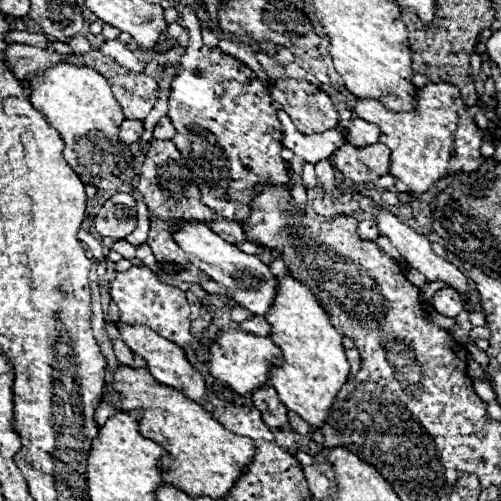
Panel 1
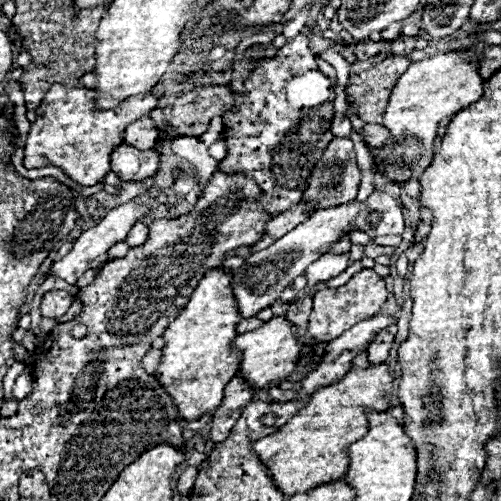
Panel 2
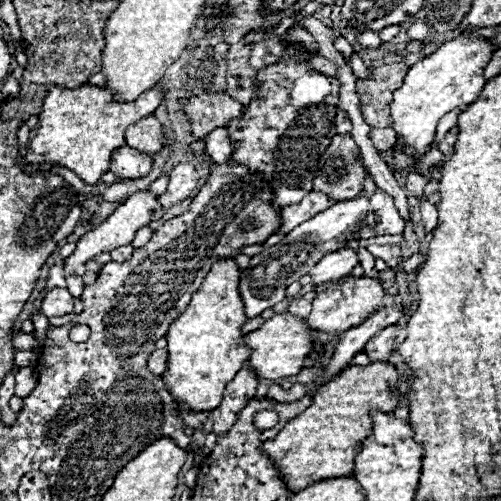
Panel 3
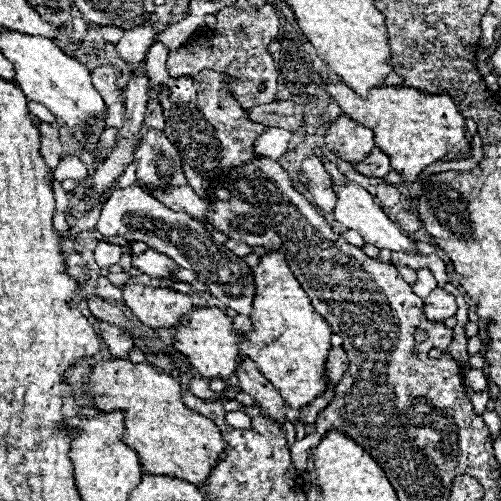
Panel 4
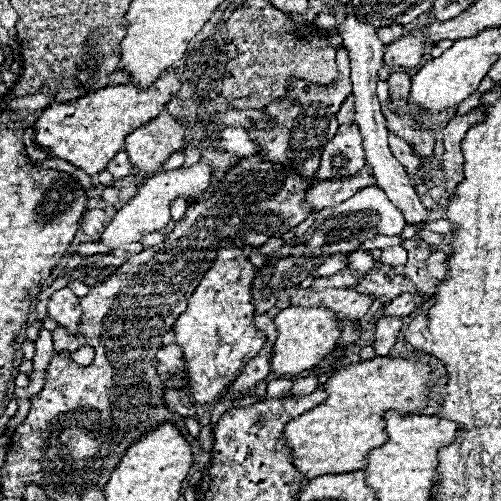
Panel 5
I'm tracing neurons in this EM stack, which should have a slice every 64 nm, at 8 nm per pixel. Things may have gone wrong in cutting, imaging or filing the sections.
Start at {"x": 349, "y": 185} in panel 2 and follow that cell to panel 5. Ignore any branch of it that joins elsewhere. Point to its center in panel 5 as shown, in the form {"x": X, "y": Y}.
{"x": 344, "y": 156}

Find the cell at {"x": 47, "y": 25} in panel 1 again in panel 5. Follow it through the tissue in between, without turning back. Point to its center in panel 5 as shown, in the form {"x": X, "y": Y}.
{"x": 449, "y": 5}

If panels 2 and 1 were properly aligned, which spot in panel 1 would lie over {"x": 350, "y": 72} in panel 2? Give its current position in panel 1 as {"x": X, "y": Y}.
{"x": 150, "y": 72}

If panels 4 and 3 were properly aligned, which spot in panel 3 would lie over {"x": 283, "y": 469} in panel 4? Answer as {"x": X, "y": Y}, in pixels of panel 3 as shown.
{"x": 217, "y": 469}

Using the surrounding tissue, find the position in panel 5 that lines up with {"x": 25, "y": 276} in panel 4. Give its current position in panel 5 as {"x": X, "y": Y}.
{"x": 475, "y": 276}

